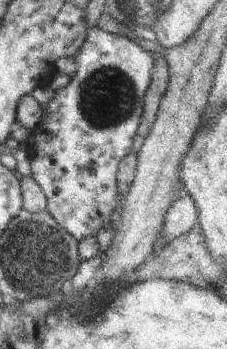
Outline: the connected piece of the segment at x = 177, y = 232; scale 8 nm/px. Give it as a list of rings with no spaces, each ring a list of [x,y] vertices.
[[[183,195],[176,200],[164,216],[163,230],[158,246],[163,246],[181,235],[188,233],[192,229],[192,224],[198,220],[198,213],[194,201]]]

